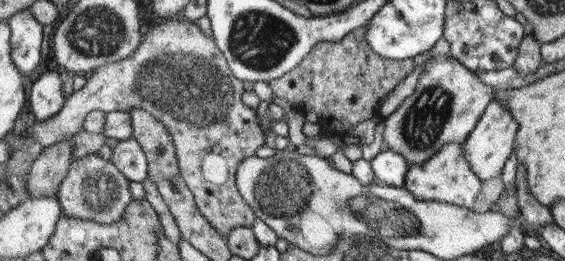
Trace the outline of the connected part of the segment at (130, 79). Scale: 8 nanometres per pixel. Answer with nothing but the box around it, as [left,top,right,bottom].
[26,18,264,238]

